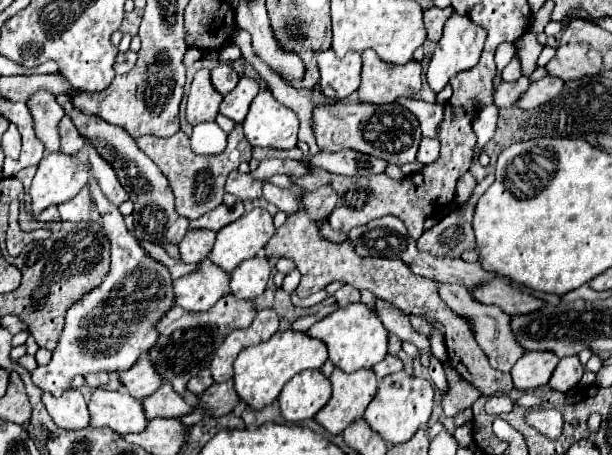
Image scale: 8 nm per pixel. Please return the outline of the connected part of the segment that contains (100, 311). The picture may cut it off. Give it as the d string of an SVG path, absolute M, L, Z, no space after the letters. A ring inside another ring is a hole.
M90 177L88 183L92 189L92 197L96 199L96 205L100 209L102 225L110 237L112 267L102 285L84 293L68 307L64 329L60 333L60 341L54 349L52 361L32 371L32 381L40 385L40 389L56 397L70 389L70 383L76 375L128 371L158 343L160 333L156 325L176 303L168 267L144 253L134 235L130 235L130 231L126 229L118 207L100 193L96 179Z

